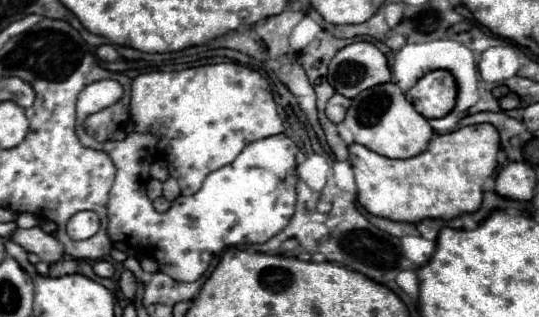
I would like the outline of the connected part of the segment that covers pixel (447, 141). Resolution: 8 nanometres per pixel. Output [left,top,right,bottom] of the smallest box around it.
[349,123,499,225]

